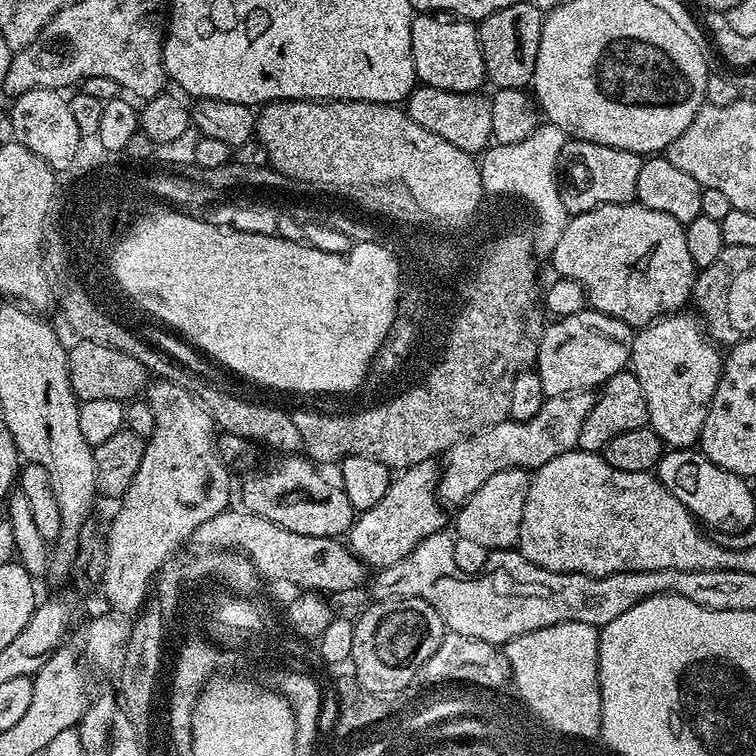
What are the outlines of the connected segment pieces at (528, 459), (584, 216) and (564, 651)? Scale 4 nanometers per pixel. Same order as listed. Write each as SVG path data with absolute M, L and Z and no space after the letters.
M571 392L549 396L544 401L542 410L534 414L529 420L503 420L476 436L468 436L462 442L448 449L446 459L442 464L442 471L438 476L438 495L440 503L444 506L453 504L459 506L466 503L470 494L490 478L490 474L498 474L498 470L523 468L535 470L540 468L550 458L558 458L562 454L573 451L578 442L578 434L582 434L582 422L586 422L586 414L594 406L597 393Z
M603 204L589 212L577 212L569 219L568 225L562 230L562 234L557 238L555 244L551 245L552 264L556 267L555 275L572 279L574 282L584 288L584 293L587 296L587 303L593 309L602 314L606 314L610 318L618 318L622 322L629 324L633 330L646 328L653 324L655 320L661 316L676 314L681 311L680 308L684 303L689 303L692 295L692 288L696 285L696 277L698 269L694 258L690 258L690 249L686 247L686 234L684 233L685 225L679 224L674 218L670 218L670 214L658 214L658 210L650 210L646 206L637 204Z
M562 622L558 626L546 626L542 630L534 630L530 634L522 634L509 644L503 645L504 659L511 672L511 683L515 691L520 691L519 699L525 705L538 710L538 714L548 716L552 724L566 726L573 737L585 742L599 737L600 715L600 683L598 682L598 646L600 645L600 629L586 622Z

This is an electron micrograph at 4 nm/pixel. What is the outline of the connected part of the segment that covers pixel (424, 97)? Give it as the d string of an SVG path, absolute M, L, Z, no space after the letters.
M417 86L406 101L409 118L418 122L418 126L426 126L430 134L438 134L438 138L446 138L458 150L480 154L493 143L491 132L491 99L480 92L451 92L427 86Z

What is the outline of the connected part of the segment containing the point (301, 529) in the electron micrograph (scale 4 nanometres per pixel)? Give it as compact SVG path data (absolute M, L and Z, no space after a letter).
M288 454L284 456L285 460L280 460L277 464L272 465L270 468L266 469L265 472L260 472L257 476L252 476L248 481L244 484L244 504L243 507L247 509L247 511L253 512L254 514L258 514L262 518L266 518L270 522L274 522L278 526L282 526L286 530L294 530L294 534L306 534L307 536L313 536L314 538L326 538L327 536L333 538L340 538L347 533L348 529L352 527L352 522L354 519L354 509L352 503L350 502L350 498L346 498L346 494L344 493L343 488L340 487L339 483L332 482L332 484L328 484L328 480L323 476L320 471L314 467L313 461L305 458L303 455L299 454Z

